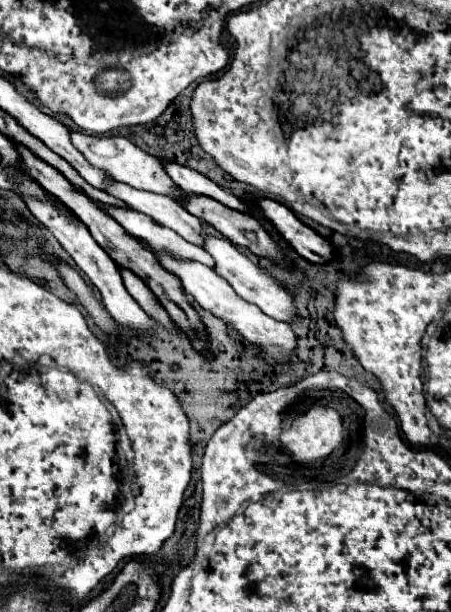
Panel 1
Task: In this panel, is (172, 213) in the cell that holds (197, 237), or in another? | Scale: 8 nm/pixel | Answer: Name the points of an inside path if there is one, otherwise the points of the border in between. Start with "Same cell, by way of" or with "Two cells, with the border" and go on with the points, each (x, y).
Same cell, by way of (196, 237)

